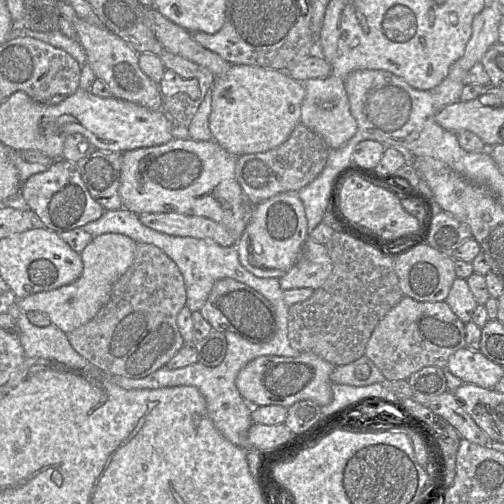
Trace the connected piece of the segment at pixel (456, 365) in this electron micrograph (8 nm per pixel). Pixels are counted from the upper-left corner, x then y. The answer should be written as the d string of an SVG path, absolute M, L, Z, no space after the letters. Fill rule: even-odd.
M465 347L450 356L446 369L463 383L473 384L484 389L493 389L503 375L503 367L487 359L480 351L470 351Z

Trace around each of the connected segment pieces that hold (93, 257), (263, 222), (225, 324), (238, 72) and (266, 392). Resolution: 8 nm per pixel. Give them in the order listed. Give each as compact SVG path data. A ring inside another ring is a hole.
M105 233L93 237L80 253L83 262L81 276L74 282L54 290L38 292L23 299L17 299L14 309L23 312L40 311L65 334L90 321L108 302L113 285L133 262L137 242L119 233Z
M298 192L279 193L254 207L236 243L241 265L259 278L281 278L296 263L308 238L307 219Z
M223 278L213 285L200 313L214 330L233 332L251 343L269 342L277 330L272 304L255 289L231 278Z
M233 64L212 85L209 129L213 140L235 157L276 148L300 123L304 96L302 82L293 79L286 71Z
M310 352L300 353L297 357L261 356L241 369L236 387L253 407L279 405L289 408L303 400L311 400L323 407L332 401L330 376L334 368L331 363Z

